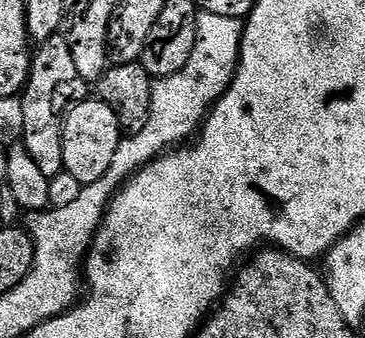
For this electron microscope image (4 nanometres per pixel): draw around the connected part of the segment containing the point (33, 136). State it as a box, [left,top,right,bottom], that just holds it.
[21,36,91,178]

